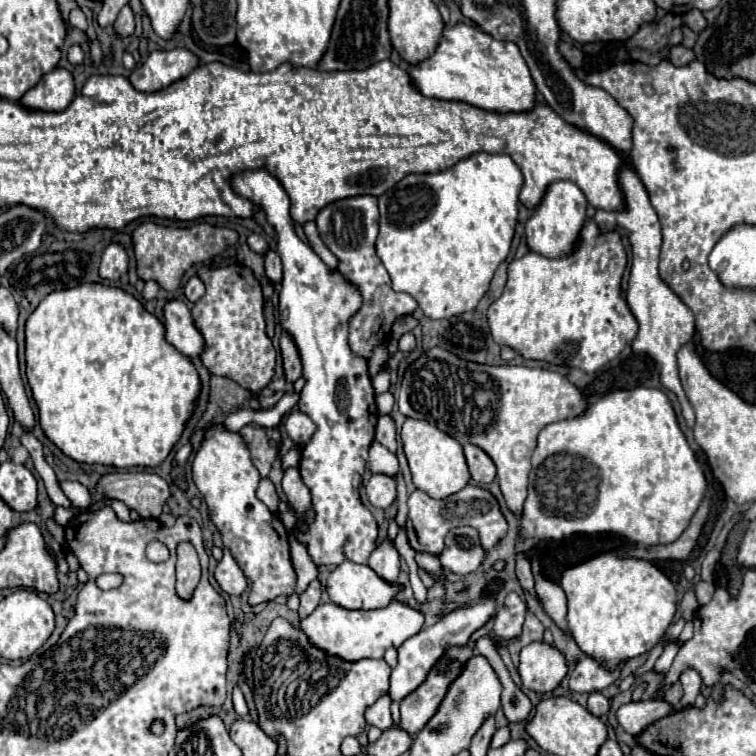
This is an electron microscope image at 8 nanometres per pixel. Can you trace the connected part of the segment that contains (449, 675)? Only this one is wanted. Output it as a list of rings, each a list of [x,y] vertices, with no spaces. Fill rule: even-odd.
[[[450,647],[446,655],[432,667],[428,679],[400,703],[400,725],[406,733],[418,733],[438,709],[448,685],[458,677],[462,663],[472,657],[472,647]]]

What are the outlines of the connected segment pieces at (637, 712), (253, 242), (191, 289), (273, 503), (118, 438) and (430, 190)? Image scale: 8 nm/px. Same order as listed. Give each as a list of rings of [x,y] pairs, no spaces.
[[[650,699],[650,701],[630,701],[626,705],[620,707],[620,725],[624,727],[624,731],[628,731],[630,735],[638,735],[642,733],[648,725],[652,725],[654,721],[662,719],[664,715],[670,715],[674,709],[674,705],[666,699]]]
[[[252,233],[247,239],[247,244],[248,247],[250,247],[252,251],[256,251],[256,253],[266,253],[266,251],[268,251],[266,239],[264,239],[262,235],[258,235],[258,233]]]
[[[192,275],[184,287],[184,293],[190,301],[198,301],[202,295],[204,295],[204,283],[198,275]]]
[[[260,479],[260,485],[258,485],[256,495],[258,495],[258,499],[260,499],[272,513],[280,515],[280,511],[278,511],[280,499],[278,499],[278,493],[276,493],[276,489],[274,489],[274,485],[272,485],[270,479]]]
[[[90,283],[90,285],[78,285],[74,289],[62,289],[62,291],[52,291],[50,295],[46,295],[38,309],[34,309],[34,313],[28,317],[26,321],[26,377],[32,389],[32,397],[38,405],[38,421],[40,427],[44,431],[44,435],[70,459],[80,461],[80,463],[100,463],[100,465],[112,465],[112,467],[156,467],[160,465],[168,453],[172,451],[174,443],[180,439],[182,429],[186,419],[190,417],[196,397],[200,393],[200,379],[198,373],[194,369],[194,365],[190,363],[188,357],[198,357],[204,349],[204,339],[200,335],[200,331],[196,329],[190,309],[186,307],[184,301],[174,299],[168,301],[164,305],[164,325],[144,309],[144,305],[132,297],[130,293],[122,291],[120,287],[112,287],[112,285],[102,285],[102,283]]]
[[[474,153],[440,173],[410,173],[392,189],[378,197],[380,235],[378,257],[392,279],[392,289],[412,295],[426,317],[446,319],[472,311],[490,287],[498,265],[508,257],[516,217],[522,173],[516,163],[502,153]]]

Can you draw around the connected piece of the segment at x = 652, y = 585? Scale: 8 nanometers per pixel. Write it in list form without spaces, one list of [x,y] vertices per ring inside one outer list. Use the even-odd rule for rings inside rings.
[[[618,553],[598,555],[586,563],[570,567],[564,571],[560,585],[568,597],[568,629],[578,643],[578,647],[600,661],[608,669],[616,667],[620,661],[628,661],[650,651],[660,637],[670,627],[676,613],[676,589],[664,573],[646,559],[636,557],[618,557]]]

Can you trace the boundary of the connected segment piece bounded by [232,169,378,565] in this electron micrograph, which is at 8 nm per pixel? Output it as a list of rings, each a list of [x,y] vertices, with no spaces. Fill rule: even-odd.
[[[266,169],[236,175],[232,187],[238,195],[258,203],[276,229],[276,249],[284,267],[280,325],[296,343],[302,359],[302,377],[306,379],[306,385],[300,393],[298,407],[316,425],[316,433],[302,447],[298,465],[300,477],[310,489],[316,517],[308,533],[292,531],[292,535],[308,543],[308,553],[316,565],[340,565],[346,559],[368,563],[368,557],[376,547],[378,525],[374,515],[360,501],[360,485],[368,461],[368,447],[374,441],[378,409],[374,403],[368,361],[356,357],[348,345],[348,323],[362,307],[362,295],[354,283],[346,281],[340,271],[332,271],[294,233],[288,213],[288,195]]]

